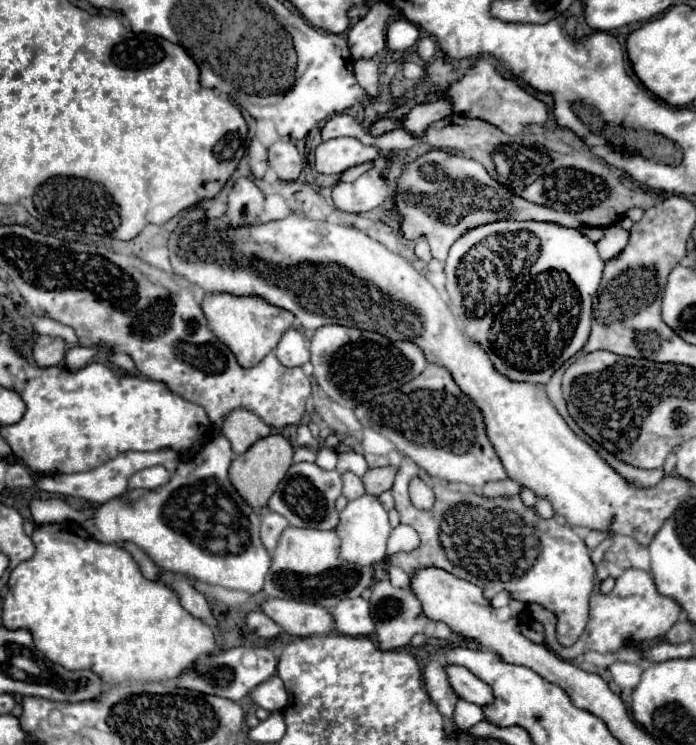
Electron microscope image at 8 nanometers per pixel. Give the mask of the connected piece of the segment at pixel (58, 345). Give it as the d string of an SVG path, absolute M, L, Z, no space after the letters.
M38 337L32 353L34 353L34 359L40 367L60 365L64 361L66 343L62 337Z

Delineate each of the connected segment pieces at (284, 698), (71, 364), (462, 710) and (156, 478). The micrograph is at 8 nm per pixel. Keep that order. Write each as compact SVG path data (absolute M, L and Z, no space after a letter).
M272 675L268 681L260 683L250 693L250 697L258 707L262 707L262 709L266 709L270 713L280 711L280 709L284 709L284 705L288 705L288 695L284 693L284 683L276 675Z
M72 347L68 353L66 353L66 367L68 369L80 369L80 367L84 367L94 355L96 355L98 351L96 349L92 349L92 347Z
M458 699L458 729L470 729L484 719L484 713L478 705L472 705L464 699Z
M156 465L156 467L148 467L148 469L142 469L142 471L136 471L130 481L128 481L128 491L132 489L156 489L160 485L166 485L170 481L170 473L162 467L162 465Z

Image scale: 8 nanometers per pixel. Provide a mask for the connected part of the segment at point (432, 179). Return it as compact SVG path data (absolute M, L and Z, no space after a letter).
M430 151L416 161L408 163L406 171L396 177L398 195L396 207L402 217L402 233L406 239L416 239L426 235L432 247L432 257L446 261L448 251L456 239L460 239L470 229L476 229L494 221L544 221L556 223L562 227L576 229L584 233L590 241L598 243L604 235L600 227L582 225L572 213L548 209L544 205L530 203L514 193L510 193L504 185L500 185L488 171L474 159L466 159L464 155L450 155L446 151Z

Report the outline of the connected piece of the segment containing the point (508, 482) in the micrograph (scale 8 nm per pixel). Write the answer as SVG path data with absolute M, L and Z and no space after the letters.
M502 479L502 481L488 481L480 493L484 497L504 497L504 495L512 495L512 493L520 493L520 485L512 479Z

